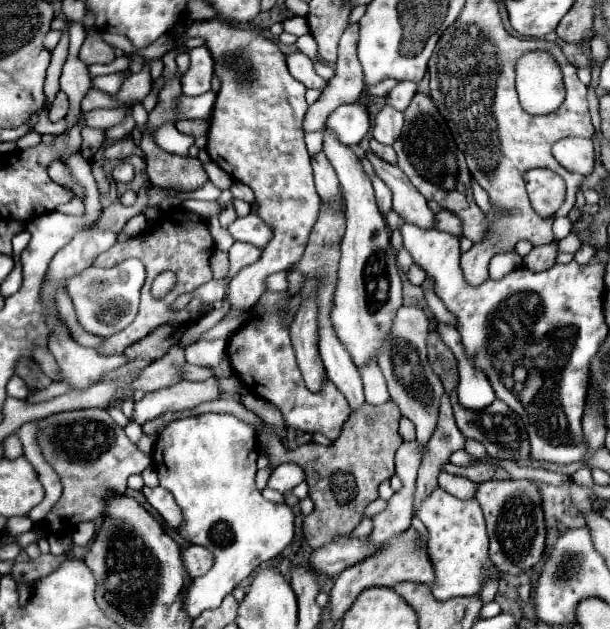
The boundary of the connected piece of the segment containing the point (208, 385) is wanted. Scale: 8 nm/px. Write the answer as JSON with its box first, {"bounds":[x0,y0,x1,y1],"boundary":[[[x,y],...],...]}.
{"bounds":[133,378,223,424],"boundary":[[[215,378],[203,380],[203,382],[185,382],[181,380],[175,386],[157,390],[157,392],[147,392],[137,404],[135,404],[135,416],[133,420],[137,424],[143,424],[147,420],[157,418],[163,412],[177,412],[177,410],[191,410],[199,406],[201,402],[217,400],[221,398],[223,390],[219,388]]]}

